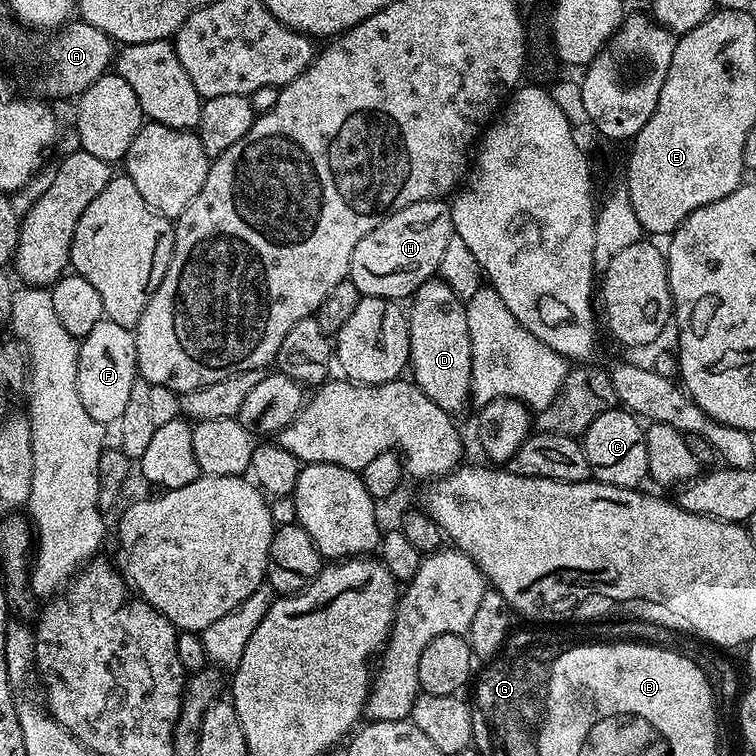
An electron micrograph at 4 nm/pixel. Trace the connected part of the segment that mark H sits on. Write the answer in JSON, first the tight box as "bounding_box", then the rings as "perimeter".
{"bounding_box":[348,199,453,302],"perimeter":[[[443,199],[414,202],[378,222],[350,258],[348,275],[363,296],[377,296],[397,302],[411,297],[440,271],[442,253],[453,235],[452,210]]]}

